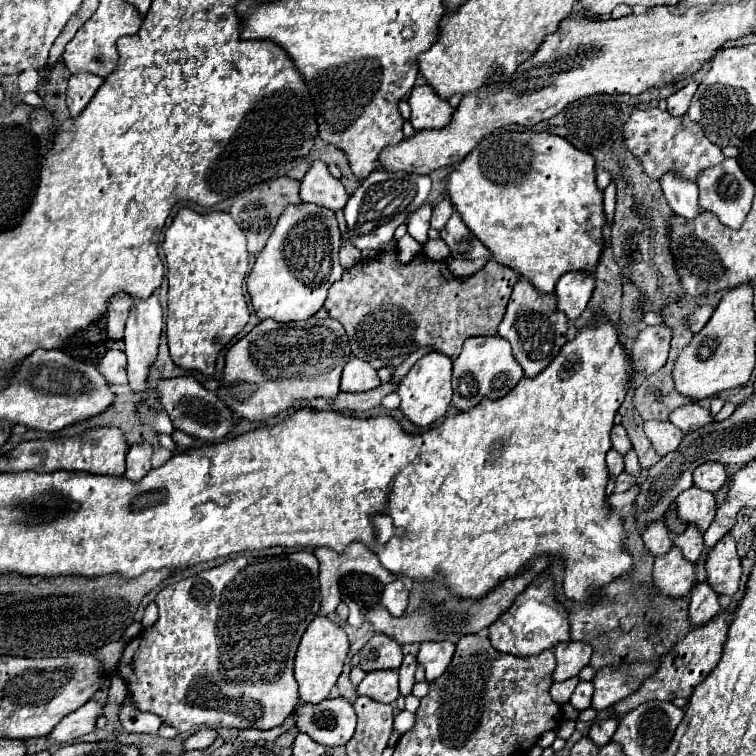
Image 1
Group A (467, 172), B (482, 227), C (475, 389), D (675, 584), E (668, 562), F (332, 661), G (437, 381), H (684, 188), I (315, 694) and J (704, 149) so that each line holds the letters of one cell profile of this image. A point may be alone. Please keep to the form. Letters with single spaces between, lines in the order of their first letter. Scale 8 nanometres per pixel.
A B
C
D E
F I
G
H
J

